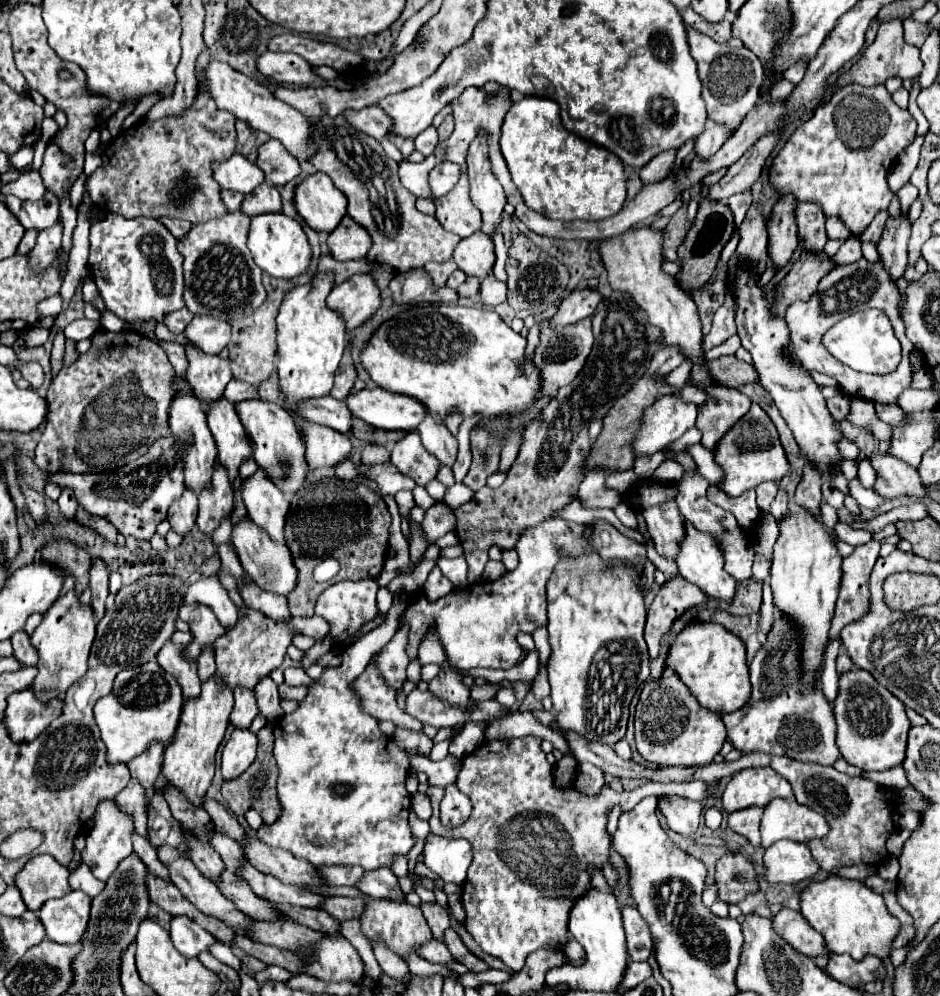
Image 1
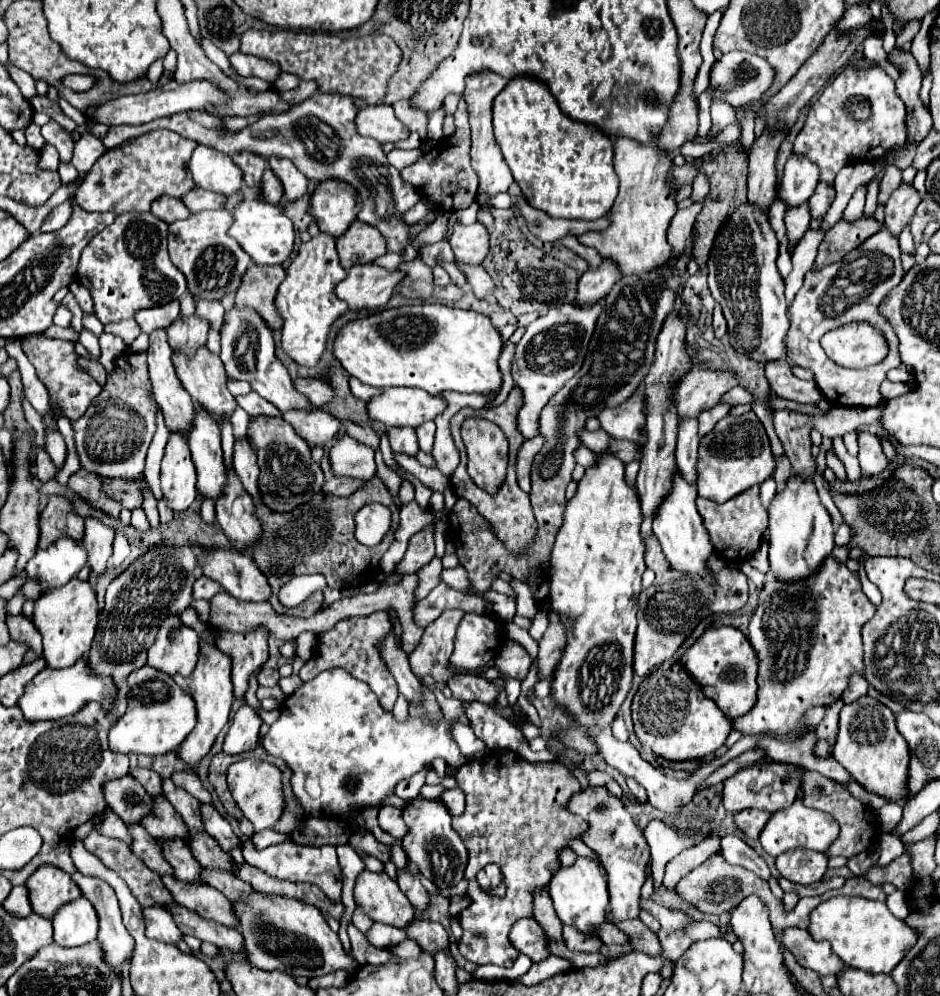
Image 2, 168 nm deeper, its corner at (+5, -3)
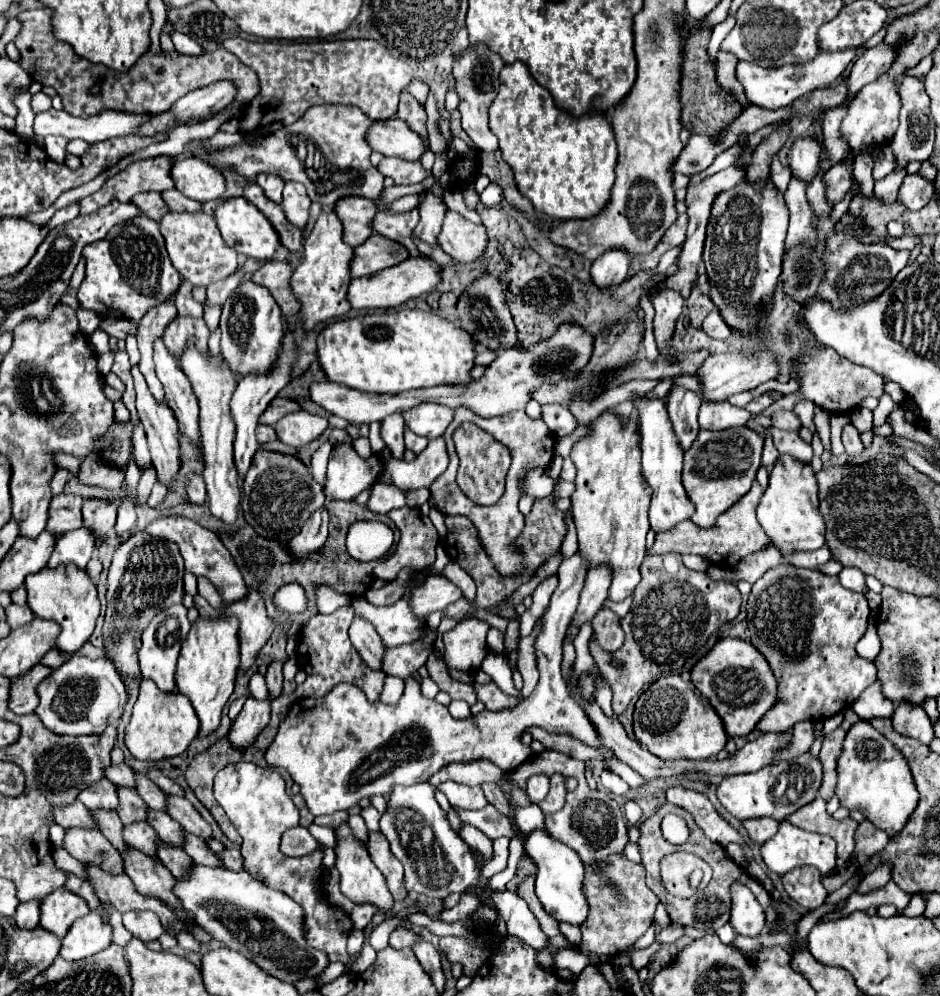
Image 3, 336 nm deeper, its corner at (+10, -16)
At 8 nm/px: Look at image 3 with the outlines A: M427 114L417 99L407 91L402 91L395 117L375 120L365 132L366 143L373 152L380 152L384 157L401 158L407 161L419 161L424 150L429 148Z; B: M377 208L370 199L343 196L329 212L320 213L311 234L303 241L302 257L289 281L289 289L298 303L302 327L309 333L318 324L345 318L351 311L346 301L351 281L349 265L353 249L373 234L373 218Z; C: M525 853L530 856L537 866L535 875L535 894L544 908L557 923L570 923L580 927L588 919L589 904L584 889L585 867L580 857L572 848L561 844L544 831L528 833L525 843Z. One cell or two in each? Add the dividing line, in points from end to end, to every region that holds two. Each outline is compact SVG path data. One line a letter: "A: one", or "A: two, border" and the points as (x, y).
A: two, border (395, 117), (401, 119), (422, 140), (422, 145), (425, 148)
B: two, border (331, 210), (339, 219), (341, 238), (352, 249)
C: one

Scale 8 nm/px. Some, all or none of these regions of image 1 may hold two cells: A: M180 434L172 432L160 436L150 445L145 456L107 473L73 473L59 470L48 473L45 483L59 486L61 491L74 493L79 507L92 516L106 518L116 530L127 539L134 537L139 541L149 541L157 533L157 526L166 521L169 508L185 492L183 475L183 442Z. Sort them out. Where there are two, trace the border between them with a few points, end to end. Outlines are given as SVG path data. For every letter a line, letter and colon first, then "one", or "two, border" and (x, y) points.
A: one

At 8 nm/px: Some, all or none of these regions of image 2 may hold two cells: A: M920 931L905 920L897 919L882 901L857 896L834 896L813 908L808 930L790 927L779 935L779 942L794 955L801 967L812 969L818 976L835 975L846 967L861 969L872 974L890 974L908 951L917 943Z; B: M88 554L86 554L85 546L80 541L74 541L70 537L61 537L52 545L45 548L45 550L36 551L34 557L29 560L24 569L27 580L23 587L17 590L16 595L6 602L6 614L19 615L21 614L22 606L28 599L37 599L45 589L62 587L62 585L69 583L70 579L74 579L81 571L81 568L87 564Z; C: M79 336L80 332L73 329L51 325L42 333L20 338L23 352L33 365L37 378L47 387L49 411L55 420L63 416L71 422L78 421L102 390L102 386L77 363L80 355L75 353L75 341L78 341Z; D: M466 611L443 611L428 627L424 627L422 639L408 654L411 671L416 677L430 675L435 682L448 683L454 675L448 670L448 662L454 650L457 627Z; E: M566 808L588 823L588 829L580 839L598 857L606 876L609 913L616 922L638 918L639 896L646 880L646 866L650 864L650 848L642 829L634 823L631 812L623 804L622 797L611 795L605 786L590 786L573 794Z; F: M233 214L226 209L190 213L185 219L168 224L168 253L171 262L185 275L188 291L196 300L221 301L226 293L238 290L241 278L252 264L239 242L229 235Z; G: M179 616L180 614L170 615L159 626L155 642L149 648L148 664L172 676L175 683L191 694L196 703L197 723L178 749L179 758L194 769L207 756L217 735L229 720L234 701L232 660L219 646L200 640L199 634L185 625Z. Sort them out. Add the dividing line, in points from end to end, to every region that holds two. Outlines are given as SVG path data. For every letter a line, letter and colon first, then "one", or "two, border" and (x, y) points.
A: two, border (808, 930), (817, 940), (824, 939), (829, 944), (831, 950), (846, 966)
B: one
C: two, border (42, 333), (58, 338), (74, 342)
D: one
E: one
F: one
G: two, border (200, 640), (197, 660), (192, 671), (187, 675), (175, 673), (172, 676)

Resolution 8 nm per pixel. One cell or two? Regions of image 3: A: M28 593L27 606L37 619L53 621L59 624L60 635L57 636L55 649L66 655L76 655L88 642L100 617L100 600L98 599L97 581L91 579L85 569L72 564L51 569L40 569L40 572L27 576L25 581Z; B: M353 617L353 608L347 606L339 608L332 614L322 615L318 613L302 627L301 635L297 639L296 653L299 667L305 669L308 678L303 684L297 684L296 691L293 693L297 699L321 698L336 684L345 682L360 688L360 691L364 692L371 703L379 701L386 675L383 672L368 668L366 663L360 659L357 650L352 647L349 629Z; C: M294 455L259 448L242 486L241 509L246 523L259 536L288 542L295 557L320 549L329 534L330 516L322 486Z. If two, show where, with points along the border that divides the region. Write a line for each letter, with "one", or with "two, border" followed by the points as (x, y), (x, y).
A: one
B: one
C: two, border (324, 507), (319, 507), (305, 520), (289, 543)

